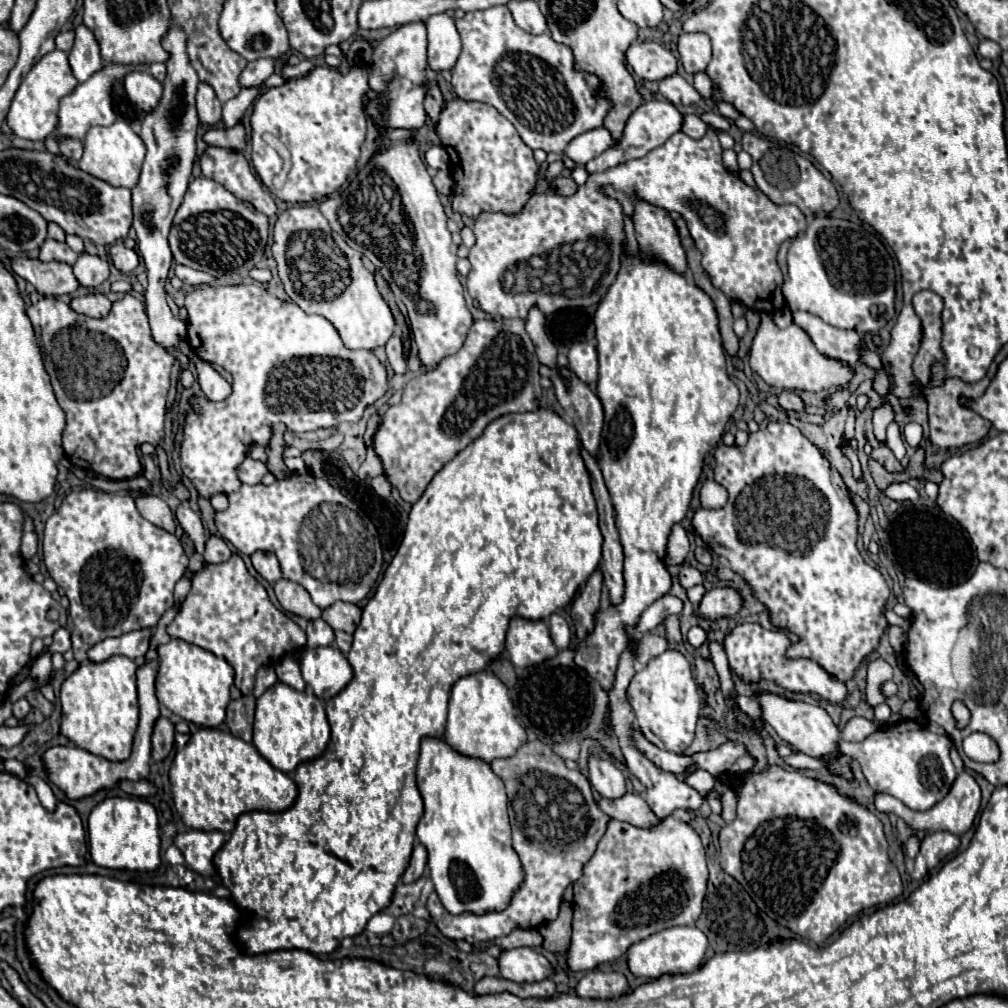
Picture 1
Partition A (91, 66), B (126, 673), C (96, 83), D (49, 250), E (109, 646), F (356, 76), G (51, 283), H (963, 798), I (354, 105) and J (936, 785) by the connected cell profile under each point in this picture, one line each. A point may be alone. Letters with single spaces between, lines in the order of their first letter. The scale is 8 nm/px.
A
B
C
D
E
F I
G
H
J

